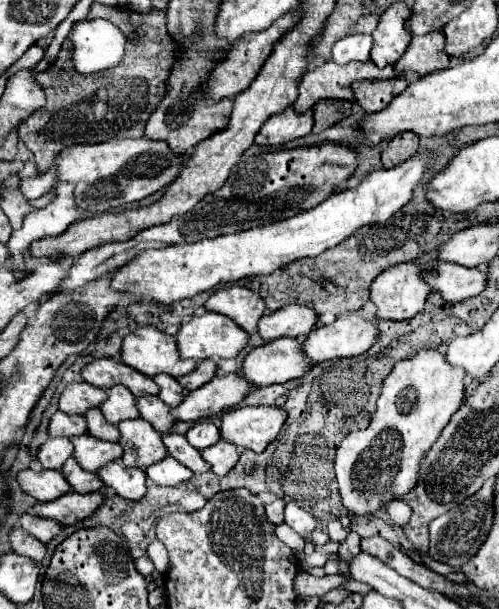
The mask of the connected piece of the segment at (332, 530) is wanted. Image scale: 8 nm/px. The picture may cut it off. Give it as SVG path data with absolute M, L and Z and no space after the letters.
M332 518L328 524L326 524L326 532L330 536L330 540L334 542L342 542L346 538L346 528L340 524L340 520Z

